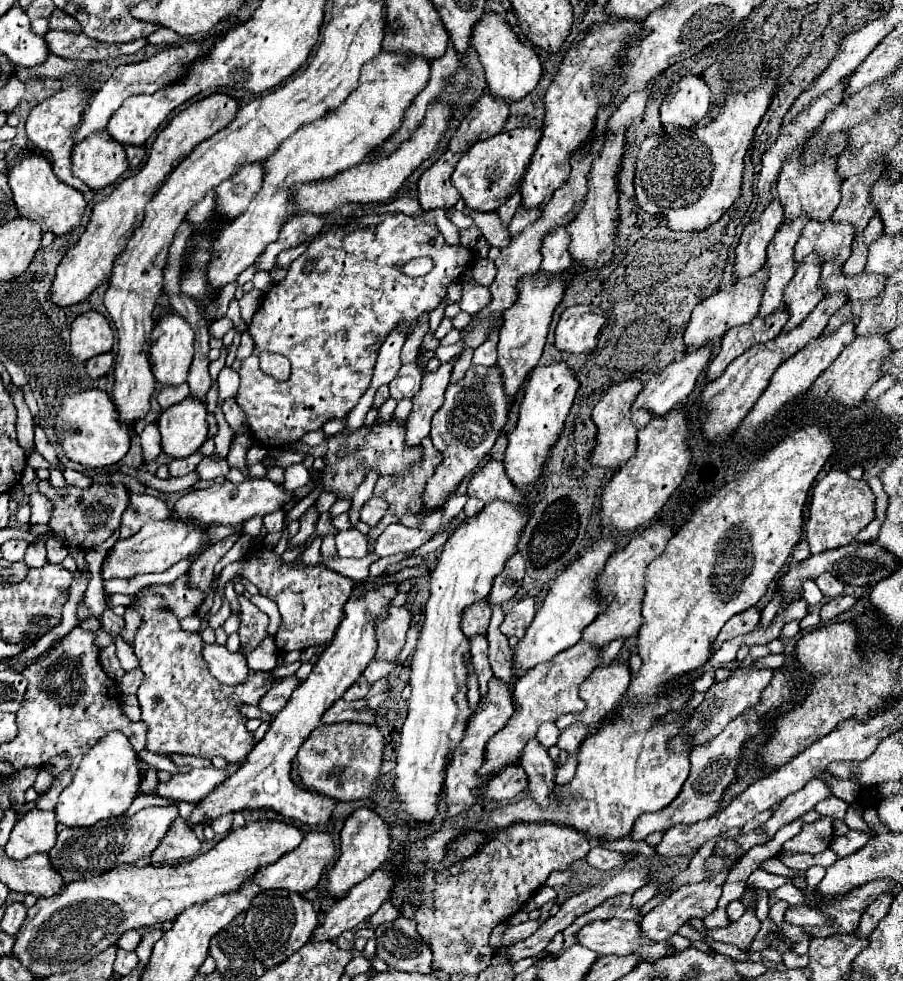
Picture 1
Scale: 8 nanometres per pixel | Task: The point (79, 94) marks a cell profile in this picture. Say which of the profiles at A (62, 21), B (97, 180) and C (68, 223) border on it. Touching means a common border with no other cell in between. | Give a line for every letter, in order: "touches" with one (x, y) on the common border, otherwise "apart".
A: apart
B: touches (72, 172)
C: touches (60, 178)

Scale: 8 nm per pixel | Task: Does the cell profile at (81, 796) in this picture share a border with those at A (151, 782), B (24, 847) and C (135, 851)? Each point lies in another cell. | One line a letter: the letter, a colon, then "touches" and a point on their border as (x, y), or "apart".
A: touches (139, 784)
B: touches (55, 817)
C: touches (95, 823)

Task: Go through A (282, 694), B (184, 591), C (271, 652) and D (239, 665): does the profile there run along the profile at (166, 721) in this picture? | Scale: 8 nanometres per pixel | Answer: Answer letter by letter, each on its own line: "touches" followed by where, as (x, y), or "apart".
A: touches (262, 695)
B: touches (164, 604)
C: touches (262, 671)
D: touches (217, 678)

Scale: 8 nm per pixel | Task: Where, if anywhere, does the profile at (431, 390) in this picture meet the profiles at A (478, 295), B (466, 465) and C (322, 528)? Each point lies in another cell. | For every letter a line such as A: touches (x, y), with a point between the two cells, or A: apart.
A: apart
B: touches (437, 409)
C: apart

